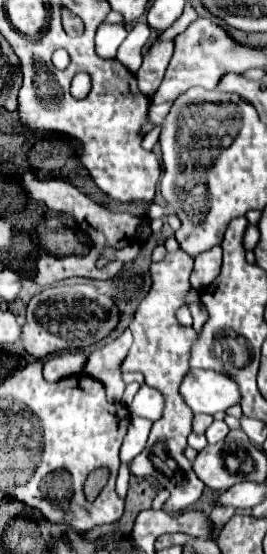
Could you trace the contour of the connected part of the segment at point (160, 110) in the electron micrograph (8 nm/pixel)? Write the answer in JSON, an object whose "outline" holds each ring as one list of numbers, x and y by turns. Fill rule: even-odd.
{"outline":[[167,102,167,104,151,106,151,108,149,108,149,118,151,118,155,124,159,124,159,122,165,118,165,114,169,112,169,108,171,108,171,104,169,104,169,102]]}

